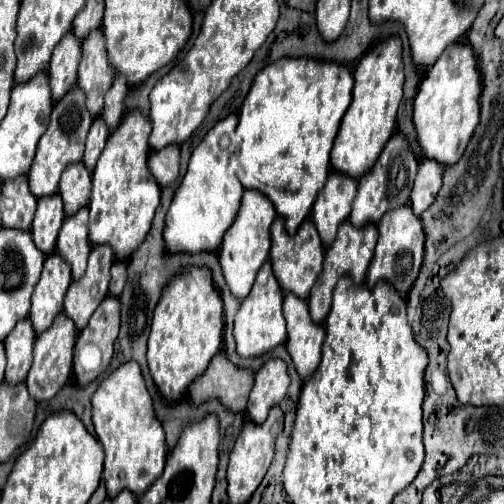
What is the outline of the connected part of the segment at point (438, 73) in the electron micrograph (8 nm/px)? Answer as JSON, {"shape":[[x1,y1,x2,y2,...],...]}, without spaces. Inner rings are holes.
{"shape":[[450,44,450,48,446,48,446,52,442,52,442,56,428,70,414,98,412,122,416,128,416,140,426,158,438,160,442,166,452,166,462,158,470,136,478,126,480,92,482,84,478,76,478,64,470,44]]}

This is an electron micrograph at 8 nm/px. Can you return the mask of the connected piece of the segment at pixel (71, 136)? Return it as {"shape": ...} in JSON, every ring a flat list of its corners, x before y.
{"shape":[[72,88,52,110,50,114,50,124,46,132,42,134,42,140,38,142,38,152,34,158,34,164,28,172,28,182,30,182,30,192,36,198,50,196,58,190,58,180,64,172,64,168,72,162,80,162,84,154,84,140,88,134,88,128,92,124,92,116,86,108,86,96,82,96,80,88]]}

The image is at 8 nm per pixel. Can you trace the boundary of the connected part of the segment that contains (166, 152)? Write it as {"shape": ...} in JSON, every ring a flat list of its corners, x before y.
{"shape":[[168,144,162,150,152,150,148,158,148,168,154,180,164,188,178,178,180,170,180,148,176,144]]}

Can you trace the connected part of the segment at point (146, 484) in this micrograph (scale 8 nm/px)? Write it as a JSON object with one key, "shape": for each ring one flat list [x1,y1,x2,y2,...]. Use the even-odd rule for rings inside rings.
{"shape":[[124,362,106,380,100,382,92,396,92,422,98,440,106,450,104,484,108,496,114,498,124,488,134,492,134,496,142,496,164,470,166,442,164,428,154,414,138,362]]}

